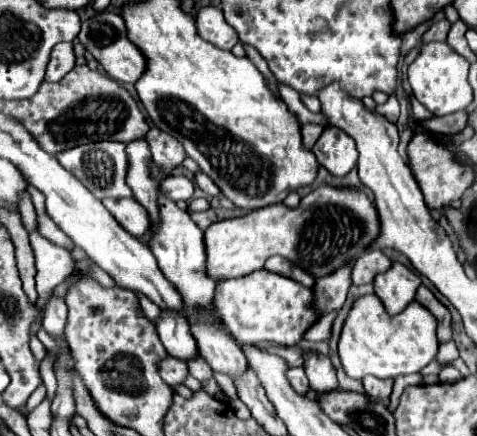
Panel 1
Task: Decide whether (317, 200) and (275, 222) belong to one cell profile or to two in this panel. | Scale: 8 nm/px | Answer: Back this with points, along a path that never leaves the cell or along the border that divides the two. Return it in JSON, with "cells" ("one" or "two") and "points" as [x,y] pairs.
{"cells":"one","points":[[297,215]]}

